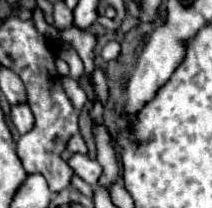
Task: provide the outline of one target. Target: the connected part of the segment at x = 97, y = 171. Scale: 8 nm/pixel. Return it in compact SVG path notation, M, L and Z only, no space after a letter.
M73 154L71 160L69 160L69 166L75 170L75 174L79 174L91 186L95 186L95 182L99 180L99 176L103 172L99 162L95 162L95 160L91 160L89 156L83 156L83 154Z

